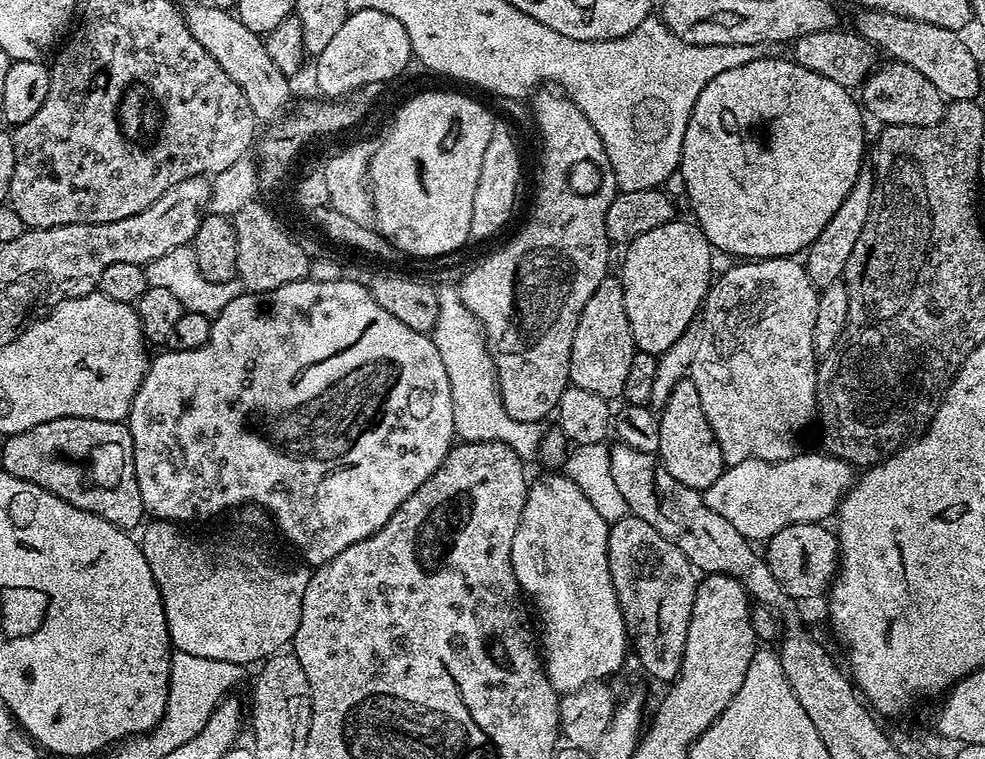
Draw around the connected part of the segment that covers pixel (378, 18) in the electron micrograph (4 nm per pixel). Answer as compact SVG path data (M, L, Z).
M382 10L349 12L346 22L342 22L338 34L334 34L332 41L326 45L326 50L315 57L316 84L325 97L344 98L367 83L384 84L402 75L404 67L413 60L410 37L406 34L406 26L402 26L398 18L382 14Z

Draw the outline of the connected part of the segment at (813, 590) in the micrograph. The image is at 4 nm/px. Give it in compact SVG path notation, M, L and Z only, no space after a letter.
M820 522L787 525L766 541L766 547L768 547L766 561L774 578L778 578L778 582L784 587L784 593L797 602L812 600L820 595L823 597L831 589L832 581L836 579L836 570L839 568L839 544L835 531L831 527L823 527L826 526Z

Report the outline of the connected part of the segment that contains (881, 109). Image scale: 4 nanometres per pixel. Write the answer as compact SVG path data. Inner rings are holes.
M899 62L884 63L881 63L876 71L864 81L858 92L859 99L871 119L873 116L874 119L881 120L879 123L884 126L889 124L934 126L944 117L945 98L938 90L938 86L930 82L930 78L918 74L914 66L906 66Z

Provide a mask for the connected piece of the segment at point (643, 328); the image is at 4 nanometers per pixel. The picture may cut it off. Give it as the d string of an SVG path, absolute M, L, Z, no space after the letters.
M677 218L634 238L623 252L618 279L624 288L630 334L639 351L658 357L677 342L692 319L701 315L714 280L714 249L699 224Z

